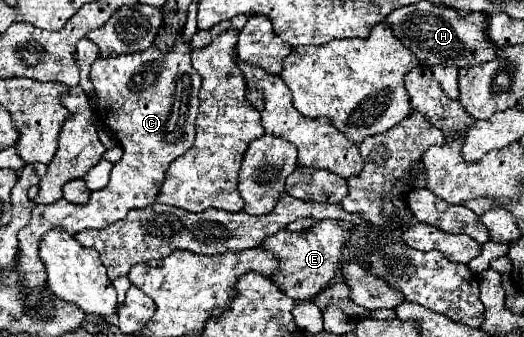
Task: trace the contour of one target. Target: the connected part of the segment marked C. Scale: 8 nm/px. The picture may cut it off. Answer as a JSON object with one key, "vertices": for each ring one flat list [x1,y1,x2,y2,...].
{"vertices":[[180,35,180,41,176,41,176,49,172,49,172,53,160,53,158,49,146,49,144,53,134,53,134,55,130,53,130,55,120,55,120,57,112,57,112,59,96,59,96,61,92,63,92,67,90,67,90,81,92,81,94,91,96,91,96,99,98,99,96,111,98,111,98,115,102,117,102,125,104,125,104,129,108,129,112,135,116,135,116,141,118,141,118,145,122,147,124,155,122,155,122,159,120,159,118,163,114,163,114,169,112,169,112,173,110,173,110,183,108,183,102,191,94,191,94,193,90,195,88,203,84,203,84,205,74,205,74,203,68,203,66,199,60,199,60,201,54,201,54,203,48,203,48,205,34,205,30,223,28,223,26,227,22,227,20,233,18,233,18,241,20,241,20,261,18,261,18,269,20,269,22,283,24,283,26,287,46,289,46,269,44,269,40,257,38,257,40,237,42,237,46,231,50,231,52,227,62,227,62,229,68,231,70,235,76,235,78,231,84,231,84,229,104,229,104,227,108,227,110,223,114,223,114,221,118,221,118,219,124,219,130,209,152,205,152,203,156,201,156,195,158,195,158,191,160,191,160,187,162,187,162,181,164,181,164,175,166,175,170,163,172,163,176,157,180,157,182,153,186,153,186,151,192,147,192,141,194,141,194,121,196,121,196,115,198,115,198,91,200,91,202,79,200,79,200,75,196,73,196,69,190,65,188,45,182,41,182,35]]}

